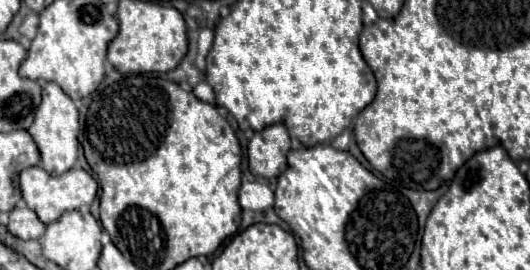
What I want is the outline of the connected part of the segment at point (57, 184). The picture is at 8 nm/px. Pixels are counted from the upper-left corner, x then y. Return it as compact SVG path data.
M31 166L19 174L19 188L21 188L21 196L25 204L37 212L41 222L51 224L51 222L57 222L61 214L69 210L79 210L83 206L89 206L97 196L99 184L83 168L71 168L69 172L57 178L57 176L49 176L41 166Z

